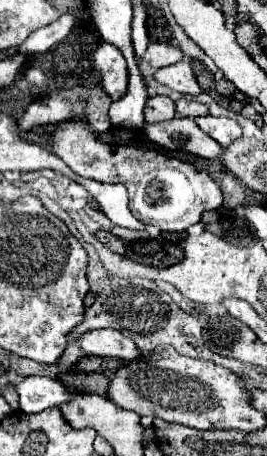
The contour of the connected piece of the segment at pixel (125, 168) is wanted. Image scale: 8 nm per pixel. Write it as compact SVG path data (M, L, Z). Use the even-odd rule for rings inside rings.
M82 120L66 122L52 134L50 150L60 156L76 174L98 180L124 184L130 194L130 210L144 224L156 226L162 232L184 232L192 224L198 224L206 210L216 210L222 206L224 196L216 182L206 174L198 172L192 164L178 158L164 156L156 150L142 150L132 146L110 148L108 144L96 140L88 126L82 126ZM162 186L162 198L150 200L148 188Z

